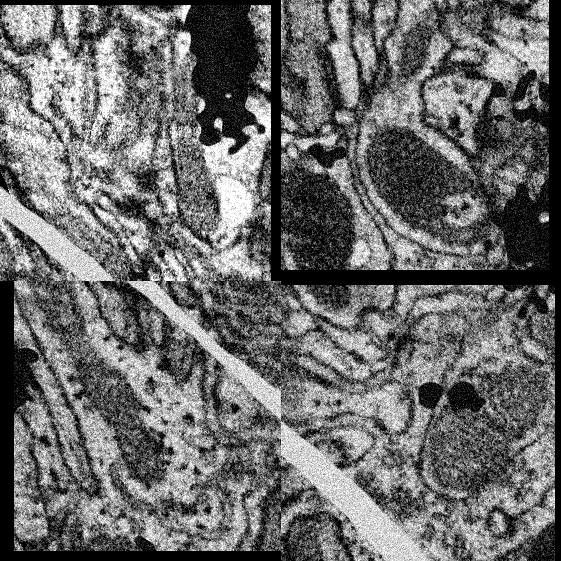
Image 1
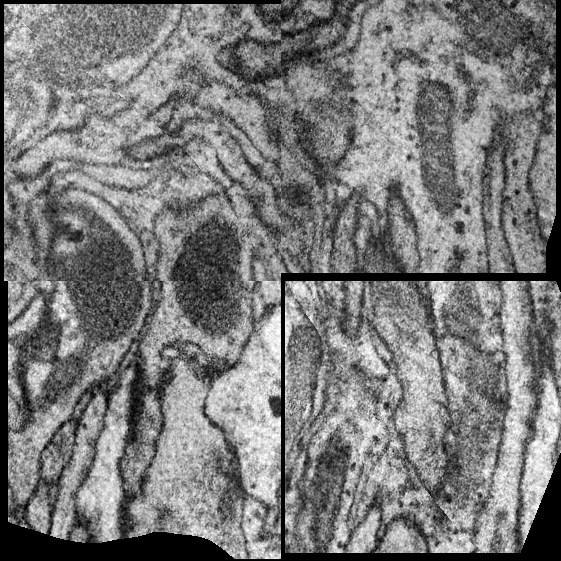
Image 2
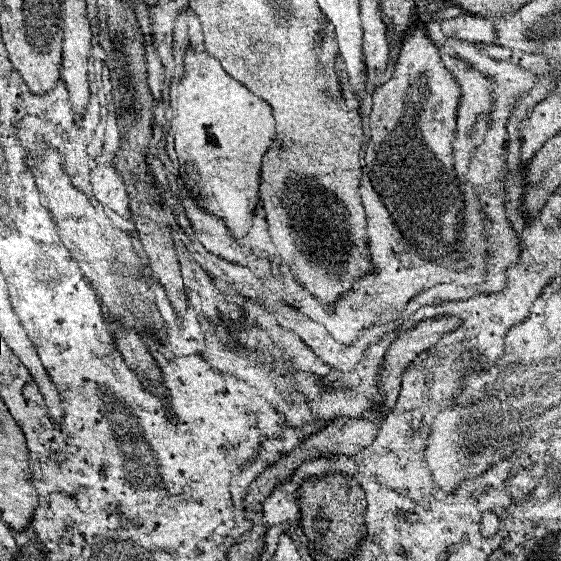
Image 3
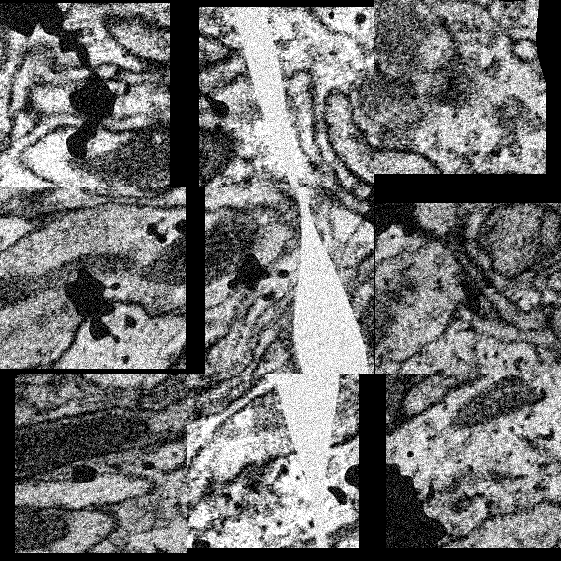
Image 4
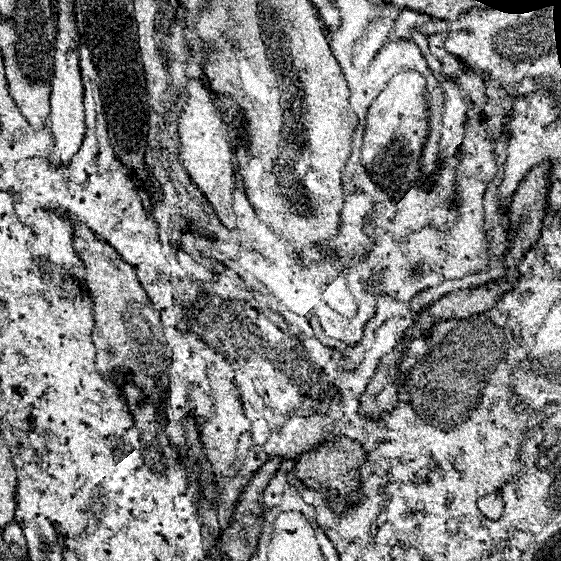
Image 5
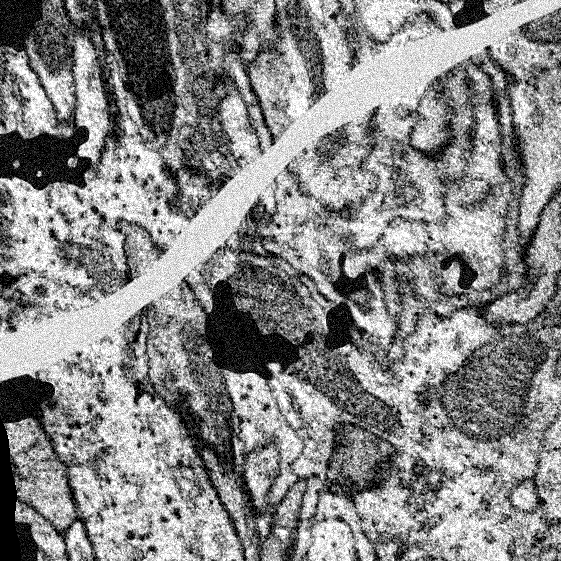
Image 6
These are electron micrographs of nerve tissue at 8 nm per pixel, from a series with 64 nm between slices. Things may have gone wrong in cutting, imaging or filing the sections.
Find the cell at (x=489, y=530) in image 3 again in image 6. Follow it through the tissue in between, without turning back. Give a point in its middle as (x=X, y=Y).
(x=524, y=497)

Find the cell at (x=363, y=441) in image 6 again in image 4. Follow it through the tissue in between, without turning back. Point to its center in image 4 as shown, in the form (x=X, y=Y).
(x=519, y=235)

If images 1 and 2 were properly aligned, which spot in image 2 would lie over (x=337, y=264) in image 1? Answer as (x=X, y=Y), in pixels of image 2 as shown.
(x=206, y=227)

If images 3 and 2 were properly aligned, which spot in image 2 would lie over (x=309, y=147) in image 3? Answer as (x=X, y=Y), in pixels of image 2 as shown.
(x=188, y=361)

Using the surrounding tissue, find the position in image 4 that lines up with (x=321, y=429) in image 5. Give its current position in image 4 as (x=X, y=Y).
(x=458, y=259)

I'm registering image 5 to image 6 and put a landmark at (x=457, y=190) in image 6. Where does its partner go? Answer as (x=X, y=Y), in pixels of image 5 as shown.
(x=431, y=183)

